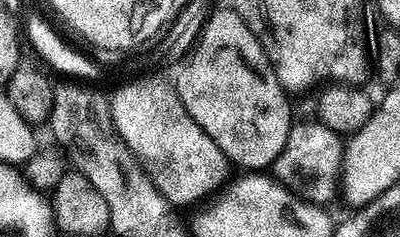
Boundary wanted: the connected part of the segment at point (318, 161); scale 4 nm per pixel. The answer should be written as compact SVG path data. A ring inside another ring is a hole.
M295 121L288 132L288 140L284 140L284 148L280 148L280 156L276 156L272 167L272 177L281 186L286 186L297 198L311 202L313 206L325 207L340 194L342 181L343 135L337 134L322 122Z

